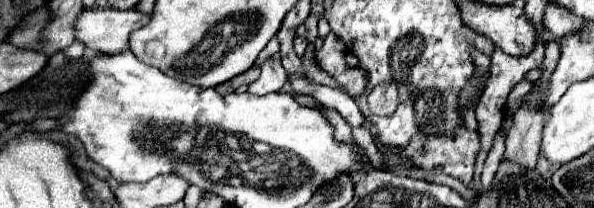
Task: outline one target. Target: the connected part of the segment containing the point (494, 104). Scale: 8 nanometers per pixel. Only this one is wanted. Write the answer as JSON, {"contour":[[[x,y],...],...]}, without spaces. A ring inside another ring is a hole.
{"contour":[[[540,42],[536,46],[536,50],[528,56],[508,56],[506,52],[502,50],[494,50],[492,54],[492,66],[490,66],[490,80],[484,88],[484,94],[476,106],[476,120],[478,120],[478,134],[480,134],[480,152],[476,156],[476,168],[474,168],[473,181],[476,186],[480,182],[482,170],[484,167],[484,160],[486,160],[486,154],[492,146],[492,140],[494,140],[494,134],[496,130],[500,128],[502,120],[504,120],[504,106],[506,106],[506,98],[510,94],[510,90],[526,76],[526,72],[530,72],[532,68],[540,66],[544,60],[544,42]]]}

